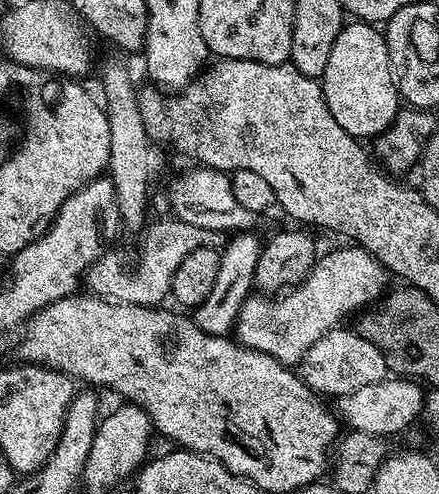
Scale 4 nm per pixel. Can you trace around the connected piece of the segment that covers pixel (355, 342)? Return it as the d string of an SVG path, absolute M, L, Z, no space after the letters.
M345 327L331 329L322 339L318 339L306 351L303 361L298 366L298 372L315 393L339 399L346 393L352 393L358 387L366 387L379 383L389 376L390 370L386 359L382 359L382 351L370 343L359 331L352 333Z

